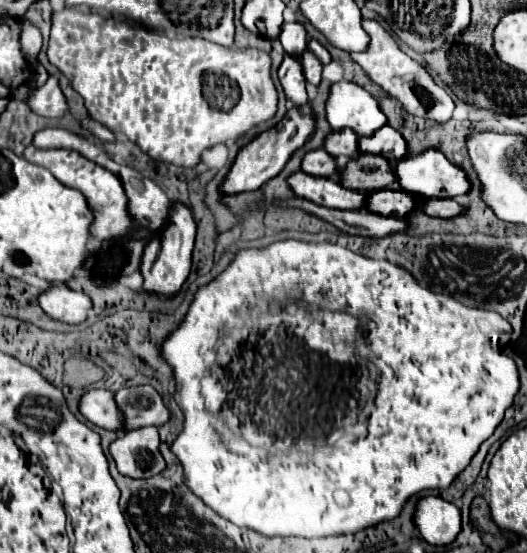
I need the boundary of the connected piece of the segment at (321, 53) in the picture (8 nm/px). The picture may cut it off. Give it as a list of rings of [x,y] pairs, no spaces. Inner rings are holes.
[[[312,38],[312,40],[308,42],[308,48],[316,54],[316,58],[318,58],[322,64],[328,64],[328,62],[330,62],[330,54],[328,54],[328,50],[326,50],[318,40]]]

